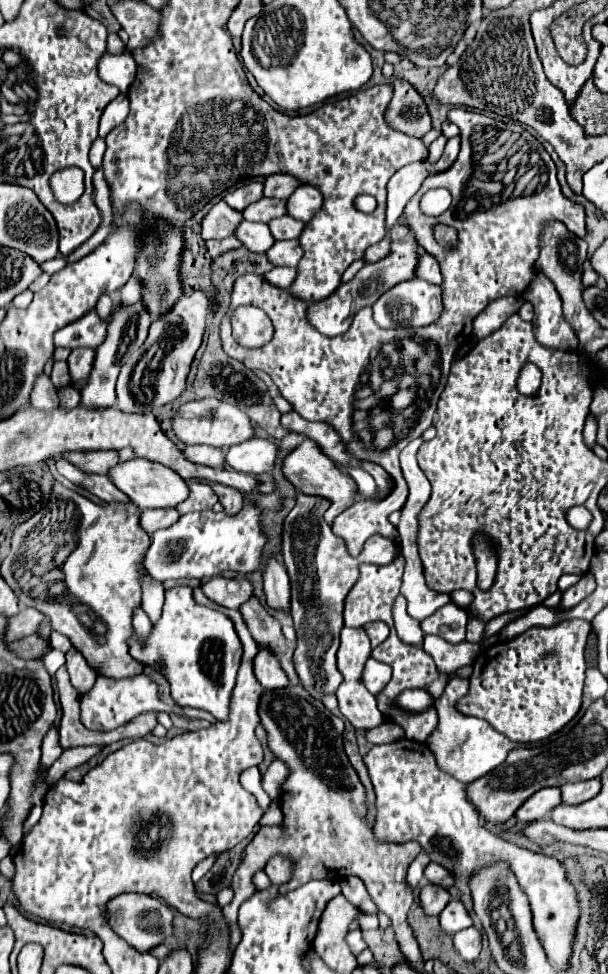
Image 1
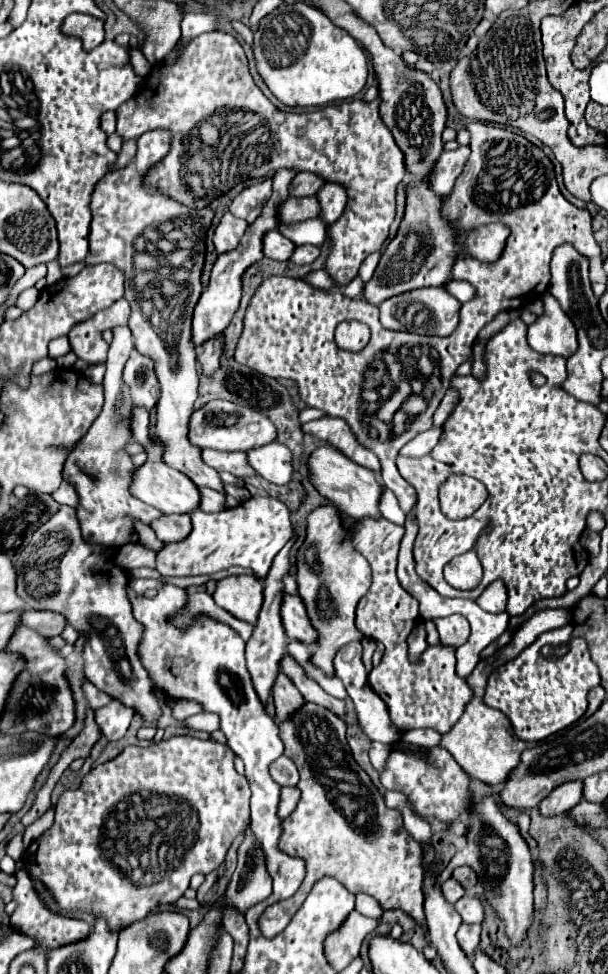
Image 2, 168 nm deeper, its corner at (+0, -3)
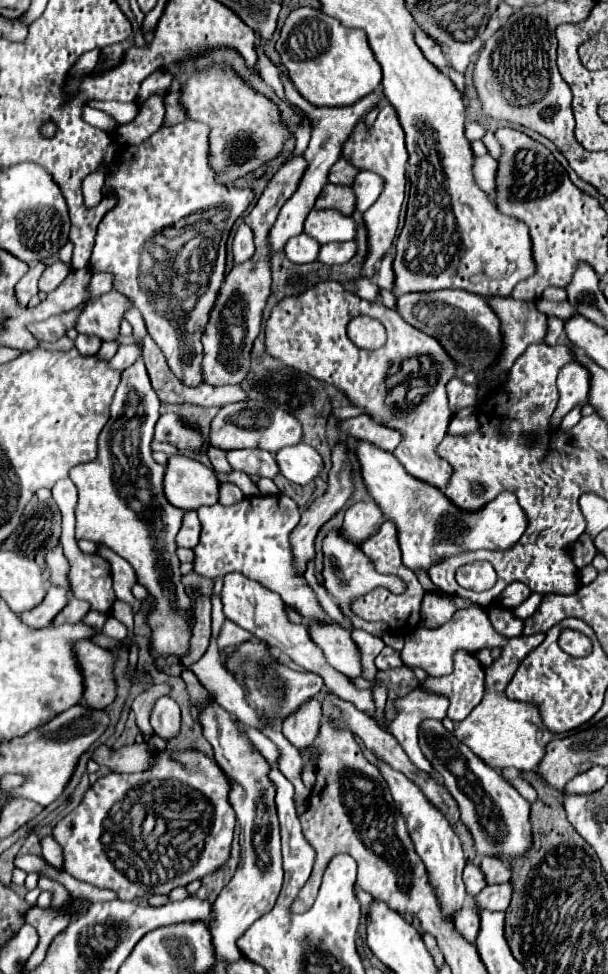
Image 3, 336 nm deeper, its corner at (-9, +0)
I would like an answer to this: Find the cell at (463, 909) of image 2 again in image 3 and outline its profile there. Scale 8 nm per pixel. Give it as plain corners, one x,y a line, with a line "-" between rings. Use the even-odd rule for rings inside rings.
501,883
501,885
487,885
477,897
477,905
485,907
489,911
505,911
511,903
511,883

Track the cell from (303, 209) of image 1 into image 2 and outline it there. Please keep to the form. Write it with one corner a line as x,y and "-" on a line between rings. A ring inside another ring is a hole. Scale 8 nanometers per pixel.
330,182
318,190
316,198
321,207
319,218
327,224
335,222
342,215
348,201
346,190
340,184

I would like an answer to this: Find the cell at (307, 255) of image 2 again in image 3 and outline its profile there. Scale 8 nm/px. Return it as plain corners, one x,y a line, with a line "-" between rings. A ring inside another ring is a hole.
345,241
345,243
327,243
321,245
319,251
319,261
327,265
343,265
351,261
351,257
357,253
357,243
355,241

